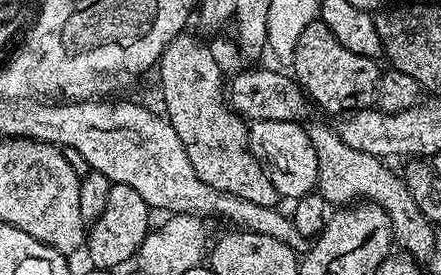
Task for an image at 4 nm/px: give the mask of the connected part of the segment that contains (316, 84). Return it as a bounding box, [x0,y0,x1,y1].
[292,19,380,115]

